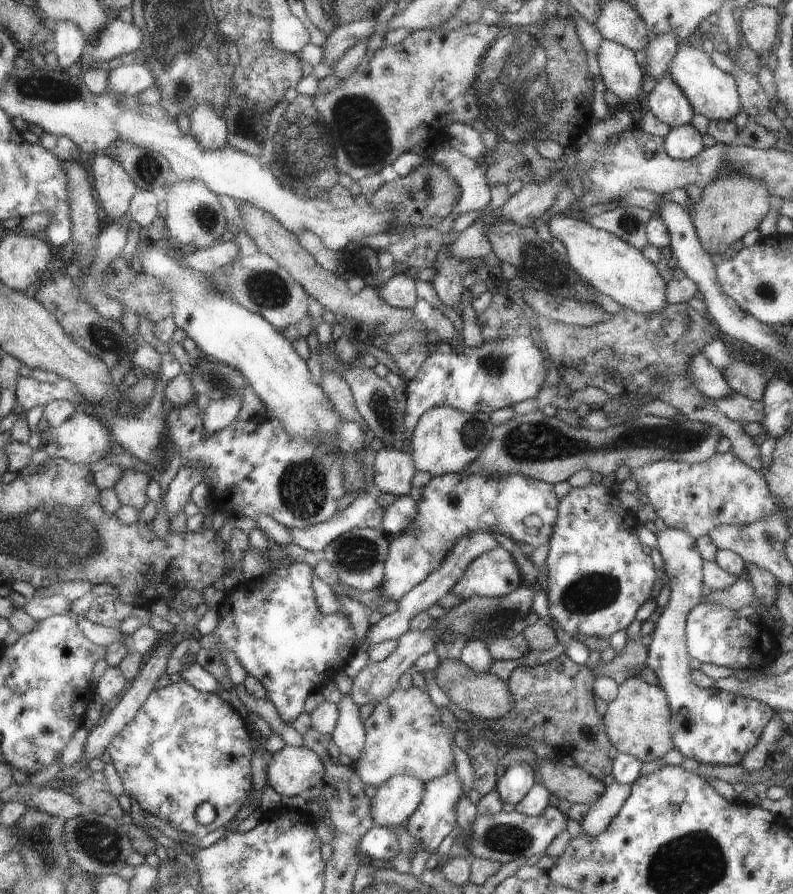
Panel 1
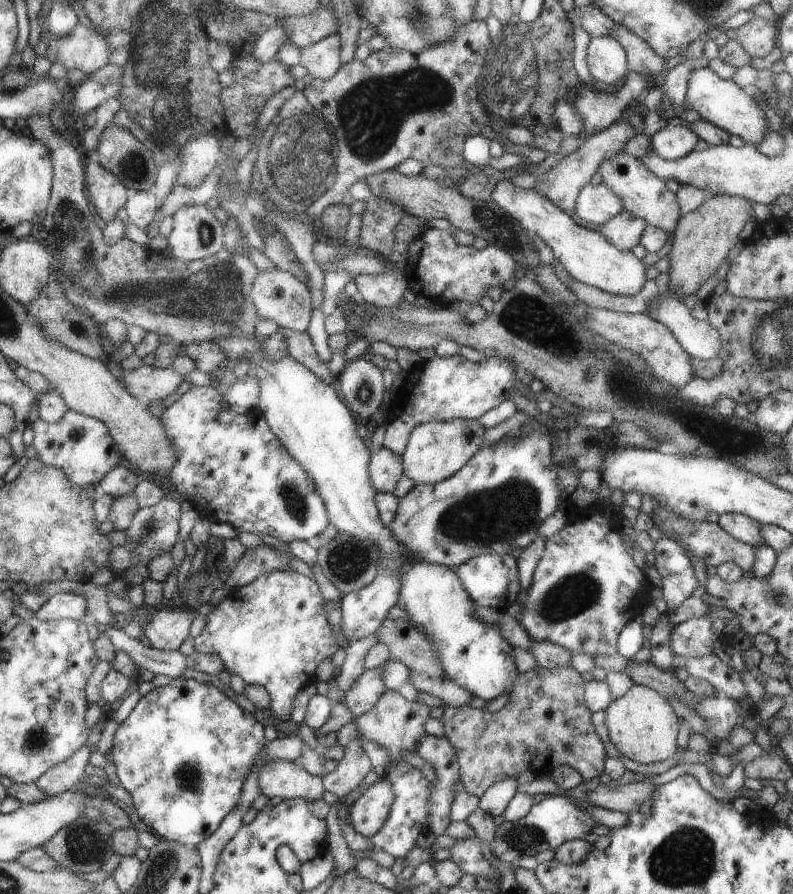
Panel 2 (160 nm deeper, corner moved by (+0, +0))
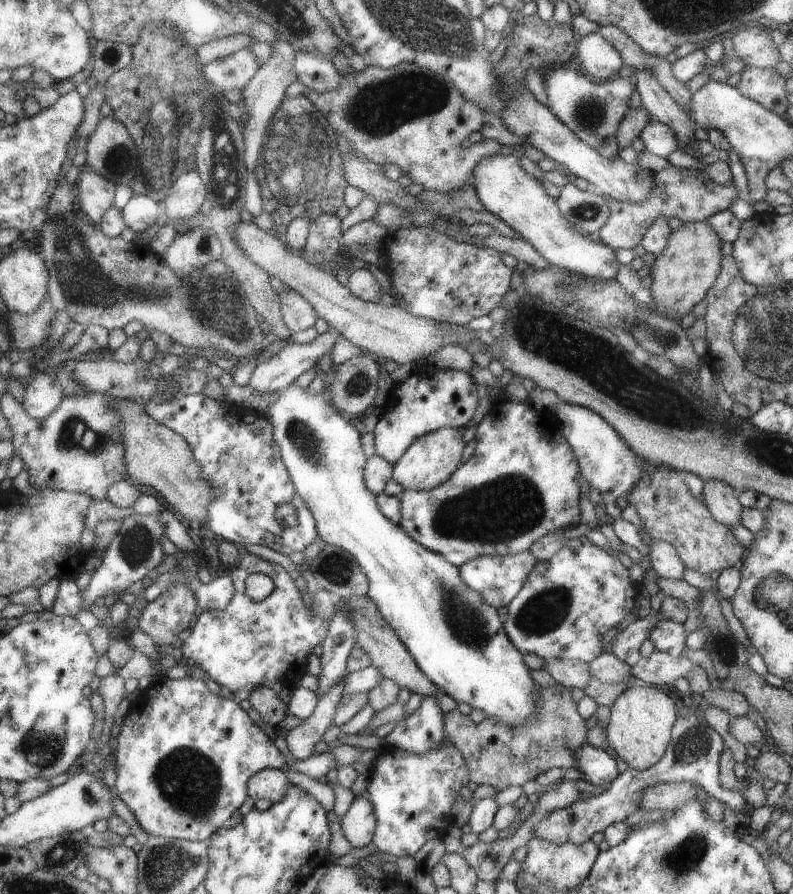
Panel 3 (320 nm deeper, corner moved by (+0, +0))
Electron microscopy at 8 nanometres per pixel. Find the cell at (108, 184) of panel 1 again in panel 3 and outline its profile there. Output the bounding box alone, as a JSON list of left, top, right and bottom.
[76,170,116,225]

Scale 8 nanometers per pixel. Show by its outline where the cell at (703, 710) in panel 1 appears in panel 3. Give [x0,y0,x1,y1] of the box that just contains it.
[648,540,685,580]

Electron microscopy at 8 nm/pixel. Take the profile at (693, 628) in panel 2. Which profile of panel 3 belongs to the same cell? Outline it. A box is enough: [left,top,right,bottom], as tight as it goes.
[649,619,686,657]

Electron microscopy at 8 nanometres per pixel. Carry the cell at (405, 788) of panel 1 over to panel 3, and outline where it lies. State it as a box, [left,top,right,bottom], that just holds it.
[340,798,378,848]

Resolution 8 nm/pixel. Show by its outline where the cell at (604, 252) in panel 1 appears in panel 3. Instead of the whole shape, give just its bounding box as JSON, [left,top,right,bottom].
[470,155,621,279]

